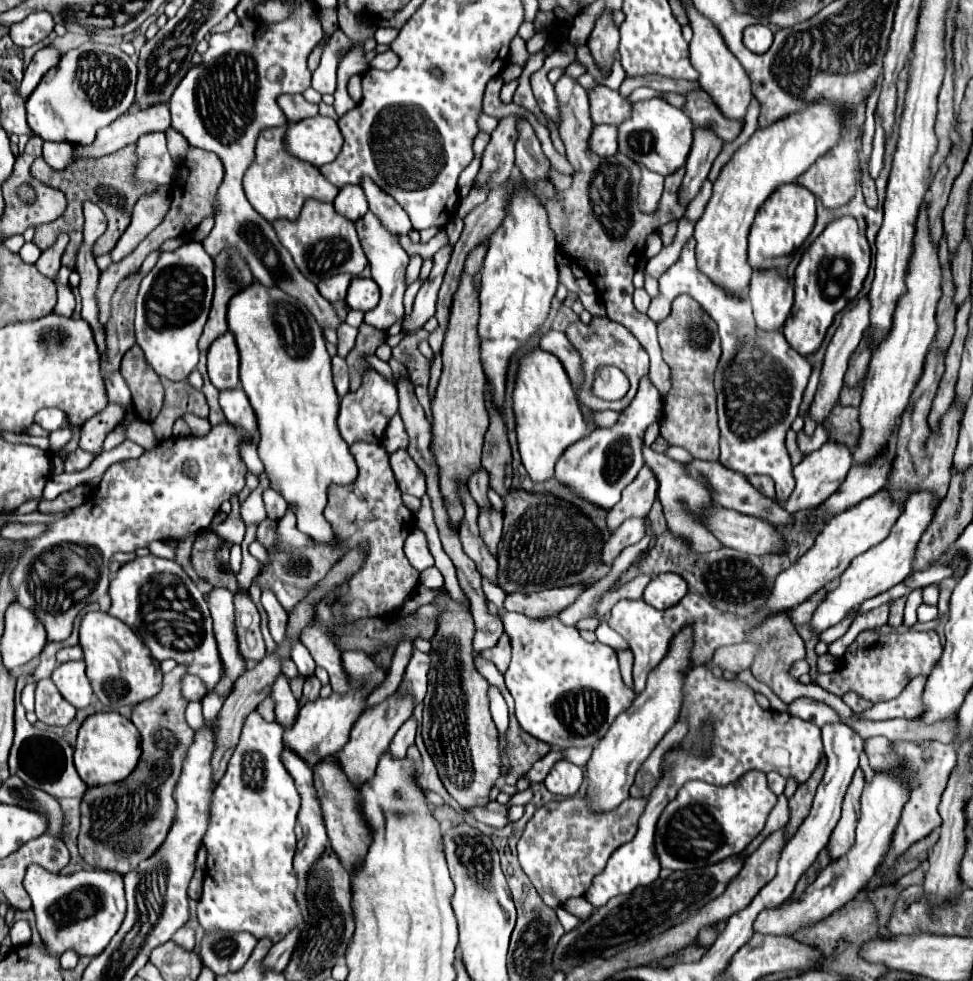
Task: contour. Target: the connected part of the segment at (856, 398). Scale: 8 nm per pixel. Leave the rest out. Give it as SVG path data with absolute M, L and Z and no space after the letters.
M843 387L843 391L841 391L841 403L843 403L843 405L859 407L859 401L861 401L861 393L859 393L857 389L847 389L847 387Z

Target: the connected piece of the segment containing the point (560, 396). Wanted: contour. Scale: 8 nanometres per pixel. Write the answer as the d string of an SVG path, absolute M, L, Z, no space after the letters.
M541 349L521 359L515 391L515 417L517 417L517 441L523 465L535 485L541 485L553 477L553 467L563 451L591 433L585 423L577 399L573 395L569 377L561 361Z

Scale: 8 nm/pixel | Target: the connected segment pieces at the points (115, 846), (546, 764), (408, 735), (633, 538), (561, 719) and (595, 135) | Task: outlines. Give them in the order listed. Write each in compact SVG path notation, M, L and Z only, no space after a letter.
M177 665L173 671L163 675L163 689L159 695L139 703L133 709L131 721L135 721L135 727L141 733L141 759L135 767L135 771L119 783L103 785L103 787L91 787L81 799L81 833L79 833L79 853L83 855L83 861L87 865L93 865L97 869L107 871L119 871L129 873L133 871L143 859L151 857L155 849L163 843L175 815L175 801L173 801L173 789L181 773L181 761L193 741L193 729L185 721L185 709L189 701L181 693L181 681L187 675L185 665Z
M553 749L553 751L547 753L543 759L539 759L539 761L533 765L533 769L531 769L527 775L523 775L523 779L527 779L529 785L541 783L541 781L547 777L549 769L551 769L551 767L555 765L555 761L559 761L559 759L563 759L563 755L559 753L559 749Z
M411 717L411 719L395 733L395 737L393 737L393 741L391 741L387 753L393 753L395 759L403 759L405 753L407 753L407 749L415 743L415 727L417 727L417 725L415 725L415 719Z
M631 519L631 521L625 521L617 533L603 545L601 553L599 553L599 563L601 565L613 565L613 561L619 557L619 553L629 547L629 545L635 545L637 541L641 541L645 537L645 525L643 525L645 519Z
M483 579L483 591L503 615L505 633L511 641L511 665L505 671L505 685L515 699L521 729L559 749L599 743L615 717L635 699L635 693L621 679L615 651L599 641L587 643L577 627L563 625L559 617L541 621L505 611L503 601L507 595L487 579Z
M597 125L589 137L589 149L599 157L617 153L617 127L615 125Z

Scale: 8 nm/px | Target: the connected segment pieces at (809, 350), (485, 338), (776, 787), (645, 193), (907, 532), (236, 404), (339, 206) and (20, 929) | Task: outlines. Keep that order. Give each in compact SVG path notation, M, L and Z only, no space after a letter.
M841 217L829 223L825 231L813 241L813 245L803 253L795 271L795 305L783 327L787 343L797 353L807 357L821 347L835 315L843 311L847 303L853 301L861 291L871 263L869 257L869 243L865 235L859 233L857 221L853 217Z
M525 187L517 189L507 217L501 227L491 235L487 257L481 271L481 317L479 317L479 339L481 339L481 365L485 373L485 389L491 403L503 413L505 383L511 355L525 347L531 337L539 335L541 325L547 321L551 301L557 291L557 243L549 229L549 219L543 203L537 201Z
M775 771L767 773L767 781L769 781L769 787L771 787L771 791L773 791L775 795L781 795L783 789L785 789L785 785L787 785L787 779L785 779L783 775L775 773Z
M641 165L641 173L643 173L643 179L639 185L639 209L655 211L663 191L663 177L653 171L647 171L643 165Z
M927 491L913 493L907 499L905 513L895 521L889 537L885 541L881 541L879 545L875 545L873 549L869 549L867 553L855 557L855 561L851 561L851 565L839 577L839 583L835 587L831 587L827 591L825 599L817 605L817 609L813 611L811 623L809 623L809 629L815 637L819 637L829 627L841 623L849 615L849 611L859 607L863 601L885 593L887 589L895 587L897 583L901 583L911 573L911 561L915 555L915 547L917 547L923 531L931 523L933 513L935 513L935 501L933 501L931 493L927 493Z
M241 387L231 389L231 391L223 391L219 395L219 405L221 405L221 409L223 409L223 413L231 425L245 429L253 439L259 439L259 427L257 427L255 411L249 405L249 399Z
M347 185L339 189L339 195L335 197L335 211L347 217L349 221L359 221L369 209L367 209L367 199L365 193L359 185Z
M15 921L11 927L11 941L15 947L19 945L27 945L31 941L31 927L27 921Z

